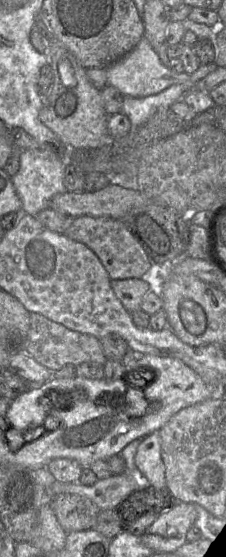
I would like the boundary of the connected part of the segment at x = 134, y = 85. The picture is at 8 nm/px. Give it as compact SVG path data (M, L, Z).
M144 37L129 54L107 67L106 72L109 86L118 89L124 96L132 97L155 95L171 85L185 83L190 79L186 72L176 73L164 66L156 50Z

